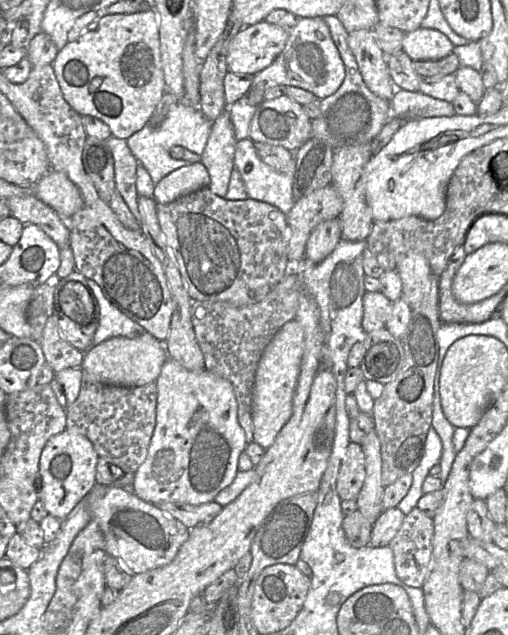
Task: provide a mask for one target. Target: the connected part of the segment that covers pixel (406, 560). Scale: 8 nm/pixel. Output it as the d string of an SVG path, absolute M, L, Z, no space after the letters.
M415 507L390 542L396 574L407 586L424 585L432 558L433 535L433 519Z

